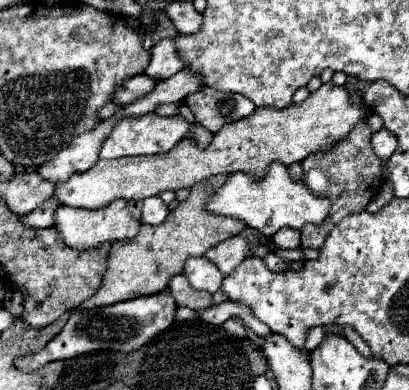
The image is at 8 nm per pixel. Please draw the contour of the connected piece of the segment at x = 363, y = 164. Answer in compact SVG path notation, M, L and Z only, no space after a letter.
M360 121L348 133L348 137L336 141L326 151L318 151L318 153L308 155L302 161L304 183L314 193L324 193L326 197L332 199L332 213L328 215L328 225L322 225L320 229L316 229L314 225L306 225L302 229L300 249L320 249L328 231L332 229L332 225L336 225L346 215L362 213L366 209L366 205L378 193L378 189L382 185L382 165L380 165L380 159L376 157L376 153L372 151L372 147L370 147L370 137L372 137L372 129L368 127L366 121Z

